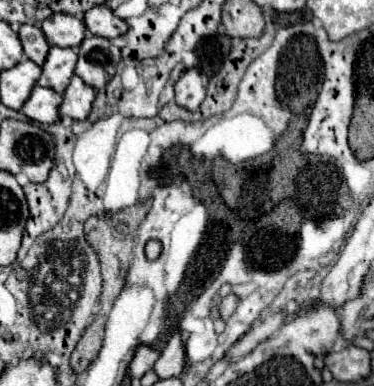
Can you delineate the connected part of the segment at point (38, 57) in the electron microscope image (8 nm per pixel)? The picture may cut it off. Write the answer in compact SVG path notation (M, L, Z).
M23 24L19 28L19 38L23 42L23 52L27 58L31 58L35 64L43 66L47 52L49 52L49 44L43 38L43 30L31 24Z

